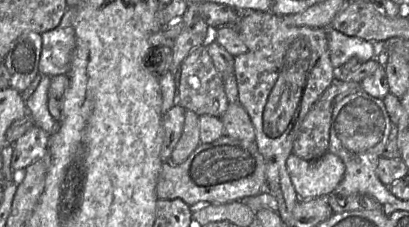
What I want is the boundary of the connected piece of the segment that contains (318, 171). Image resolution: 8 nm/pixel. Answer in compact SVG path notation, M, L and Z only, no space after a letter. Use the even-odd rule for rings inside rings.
M330 151L316 160L304 160L292 153L286 166L301 200L326 198L335 191L345 173L343 161Z

